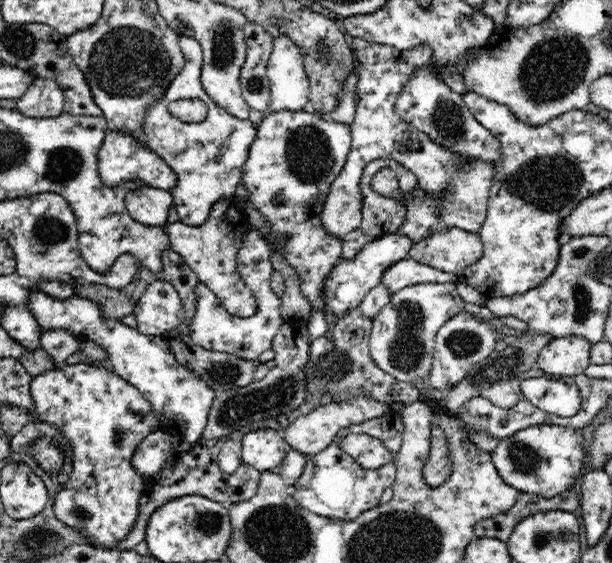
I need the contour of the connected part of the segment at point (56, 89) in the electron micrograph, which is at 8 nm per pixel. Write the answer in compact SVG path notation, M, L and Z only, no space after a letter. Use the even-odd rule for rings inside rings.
M37 77L33 82L31 88L18 99L16 107L17 110L25 114L29 118L56 118L63 111L64 106L64 92L57 81Z

